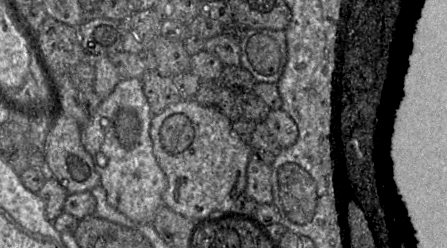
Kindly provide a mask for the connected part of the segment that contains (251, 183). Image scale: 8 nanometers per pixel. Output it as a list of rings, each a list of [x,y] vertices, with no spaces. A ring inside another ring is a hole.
[[[253,156],[247,165],[246,192],[259,205],[273,203],[271,167]]]

